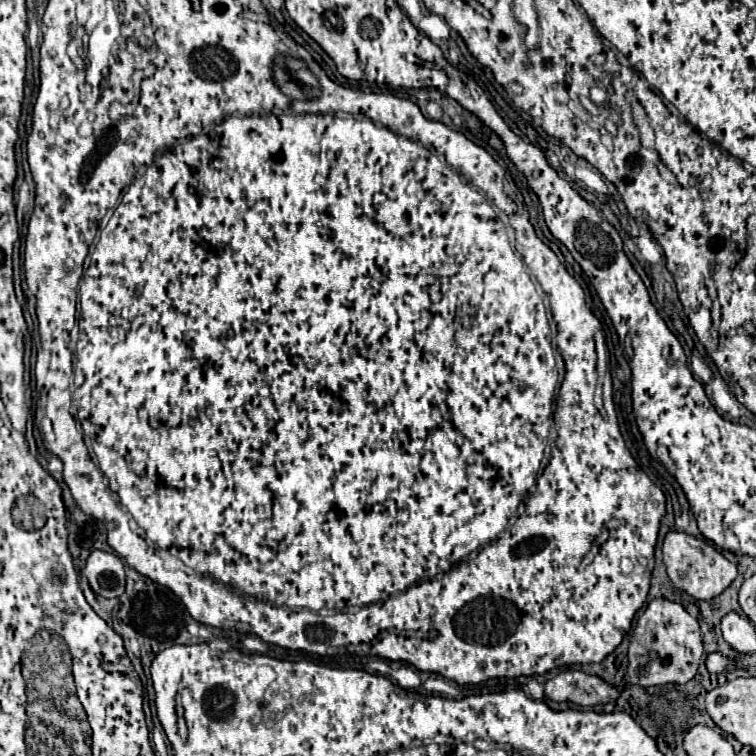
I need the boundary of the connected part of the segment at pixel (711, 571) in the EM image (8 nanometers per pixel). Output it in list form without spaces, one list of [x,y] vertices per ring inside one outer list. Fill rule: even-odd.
[[[669,532],[663,540],[663,562],[673,586],[687,592],[695,600],[711,600],[719,596],[735,580],[735,564],[719,554],[707,540],[699,540],[685,532]]]

